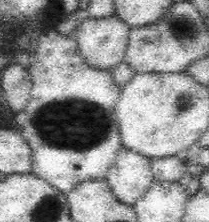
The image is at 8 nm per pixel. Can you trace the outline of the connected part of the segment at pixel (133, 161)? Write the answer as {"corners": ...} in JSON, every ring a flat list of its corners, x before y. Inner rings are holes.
{"corners":[[122,148,104,175,110,195,120,204,136,203,154,182,150,162,151,158]]}

